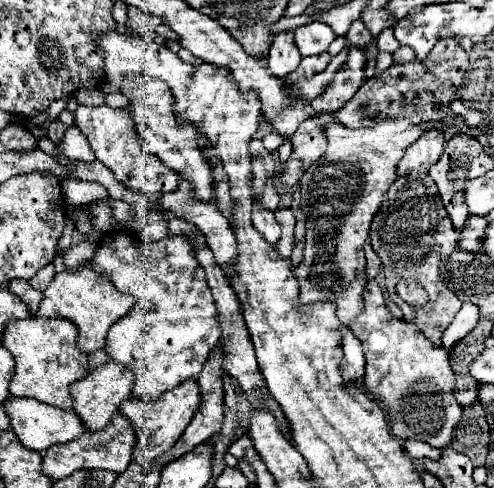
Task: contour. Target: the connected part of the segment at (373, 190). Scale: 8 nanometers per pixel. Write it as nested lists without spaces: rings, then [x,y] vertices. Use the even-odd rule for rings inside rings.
[[[402,116],[378,120],[370,128],[346,128],[340,122],[328,122],[324,126],[328,138],[328,150],[324,156],[312,164],[312,168],[300,178],[300,196],[302,196],[302,210],[306,214],[306,248],[304,260],[294,272],[294,278],[300,284],[300,302],[310,304],[316,300],[332,300],[338,306],[338,316],[342,324],[348,324],[348,318],[356,318],[364,310],[364,290],[368,284],[366,278],[366,256],[364,256],[364,242],[368,238],[370,226],[390,184],[398,176],[398,162],[404,156],[406,148],[420,138],[422,132],[438,128],[444,132],[448,126],[444,122],[422,122],[412,124]]]

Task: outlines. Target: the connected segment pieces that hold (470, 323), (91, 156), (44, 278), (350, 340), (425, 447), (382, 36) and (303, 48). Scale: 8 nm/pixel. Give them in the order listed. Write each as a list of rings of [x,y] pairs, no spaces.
[[[472,302],[462,304],[460,312],[456,314],[456,318],[452,320],[452,324],[446,328],[444,336],[442,336],[442,347],[451,350],[456,342],[460,342],[468,332],[472,332],[472,328],[478,324],[478,306]]]
[[[76,125],[66,128],[62,142],[58,142],[56,152],[62,154],[68,160],[68,164],[74,164],[76,160],[90,164],[96,160],[96,154],[92,152],[86,136],[76,128]]]
[[[48,264],[48,266],[46,266],[44,270],[40,270],[34,278],[30,278],[30,284],[32,284],[34,288],[38,288],[38,290],[46,290],[48,284],[50,284],[50,280],[54,278],[54,274],[56,274],[54,264]]]
[[[342,326],[342,360],[340,368],[344,372],[344,380],[356,382],[364,376],[364,352],[360,348],[360,340],[354,336],[354,332],[348,326]]]
[[[406,440],[404,442],[404,448],[408,450],[408,454],[412,456],[412,458],[422,458],[422,456],[430,456],[430,458],[436,458],[438,454],[440,454],[440,450],[436,450],[436,448],[432,448],[430,444],[422,444],[422,442],[412,442],[412,440]]]
[[[386,28],[386,30],[382,30],[380,34],[378,34],[378,52],[396,52],[400,48],[400,44],[398,44],[398,40],[394,38],[394,32],[392,32],[392,28]]]
[[[312,20],[294,30],[294,42],[302,56],[314,56],[314,54],[326,52],[334,38],[336,34],[332,32],[332,28],[318,20]]]

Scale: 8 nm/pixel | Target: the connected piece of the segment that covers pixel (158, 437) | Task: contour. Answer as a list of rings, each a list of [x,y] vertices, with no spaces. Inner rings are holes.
[[[184,380],[184,384],[178,384],[174,390],[164,392],[158,400],[146,402],[146,400],[132,396],[132,398],[122,402],[120,410],[138,428],[138,444],[136,444],[138,450],[134,450],[134,458],[138,460],[138,464],[148,466],[156,456],[168,452],[176,444],[176,440],[182,436],[182,432],[190,424],[192,416],[196,414],[198,406],[200,406],[200,398],[202,398],[202,394],[200,394],[198,382],[196,380]]]

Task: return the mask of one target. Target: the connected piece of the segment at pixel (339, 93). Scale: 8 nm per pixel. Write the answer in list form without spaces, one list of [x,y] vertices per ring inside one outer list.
[[[348,46],[348,48],[350,48],[348,62],[336,72],[332,84],[328,84],[324,94],[310,102],[310,106],[316,112],[334,112],[334,110],[338,110],[342,104],[346,104],[356,94],[356,90],[364,82],[366,56],[356,46]]]

